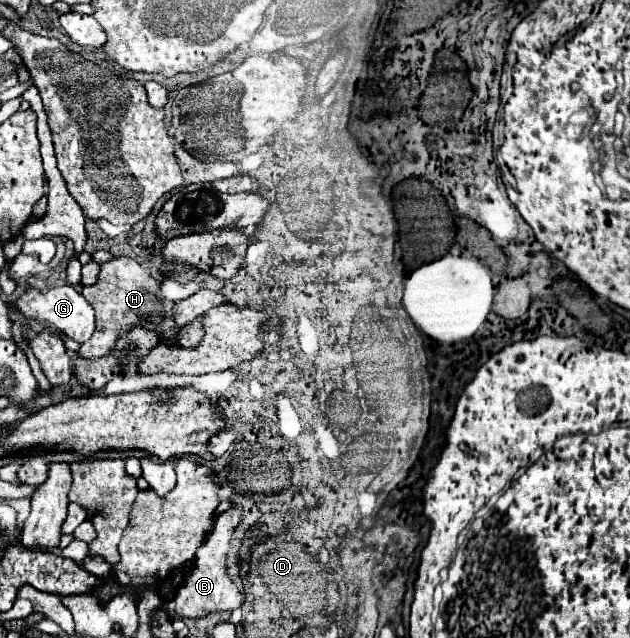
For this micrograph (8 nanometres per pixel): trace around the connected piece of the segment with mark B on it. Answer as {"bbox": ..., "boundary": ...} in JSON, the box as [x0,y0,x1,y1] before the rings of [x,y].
{"bbox":[175,506,245,618],"boundary":[[[233,506],[227,512],[223,512],[217,518],[211,538],[205,542],[205,546],[197,550],[193,566],[185,570],[183,582],[175,592],[175,600],[177,600],[175,614],[179,618],[203,618],[211,612],[233,612],[235,608],[241,608],[245,604],[245,592],[239,590],[233,584],[231,576],[227,574],[227,552],[231,548],[233,532],[241,524],[241,518],[243,518],[243,508],[239,506]]]}

